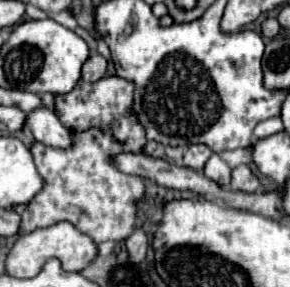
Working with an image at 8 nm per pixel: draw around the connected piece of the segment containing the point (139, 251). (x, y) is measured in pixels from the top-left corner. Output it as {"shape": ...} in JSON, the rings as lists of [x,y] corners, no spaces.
{"shape":[[[137,229],[129,235],[127,239],[127,253],[129,253],[129,261],[131,263],[141,263],[145,259],[145,253],[147,253],[147,235]]]}

